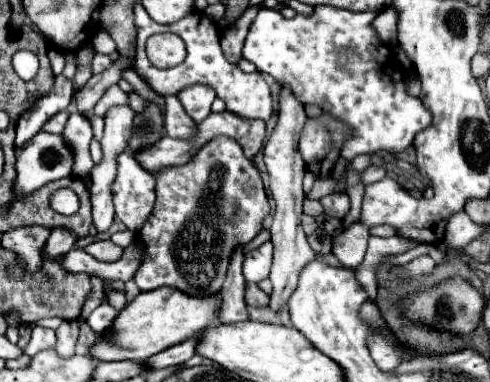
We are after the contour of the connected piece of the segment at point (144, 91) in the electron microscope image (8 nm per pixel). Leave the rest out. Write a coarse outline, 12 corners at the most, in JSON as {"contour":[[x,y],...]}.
{"contour":[[133,68],[122,78],[145,100],[155,102],[164,112],[164,97],[152,91]]}

